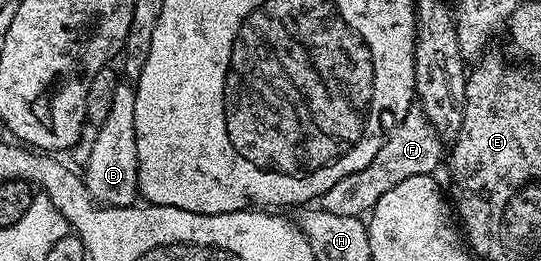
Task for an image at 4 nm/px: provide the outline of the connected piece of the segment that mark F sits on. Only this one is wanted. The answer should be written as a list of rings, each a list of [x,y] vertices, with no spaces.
[[[412,108],[395,125],[397,126],[394,132],[383,139],[380,151],[367,168],[352,173],[351,176],[344,176],[343,180],[338,180],[328,192],[322,194],[318,200],[321,209],[335,213],[336,216],[361,217],[369,213],[376,201],[396,184],[400,184],[400,181],[410,176],[426,175],[437,171],[443,143],[421,110]]]

